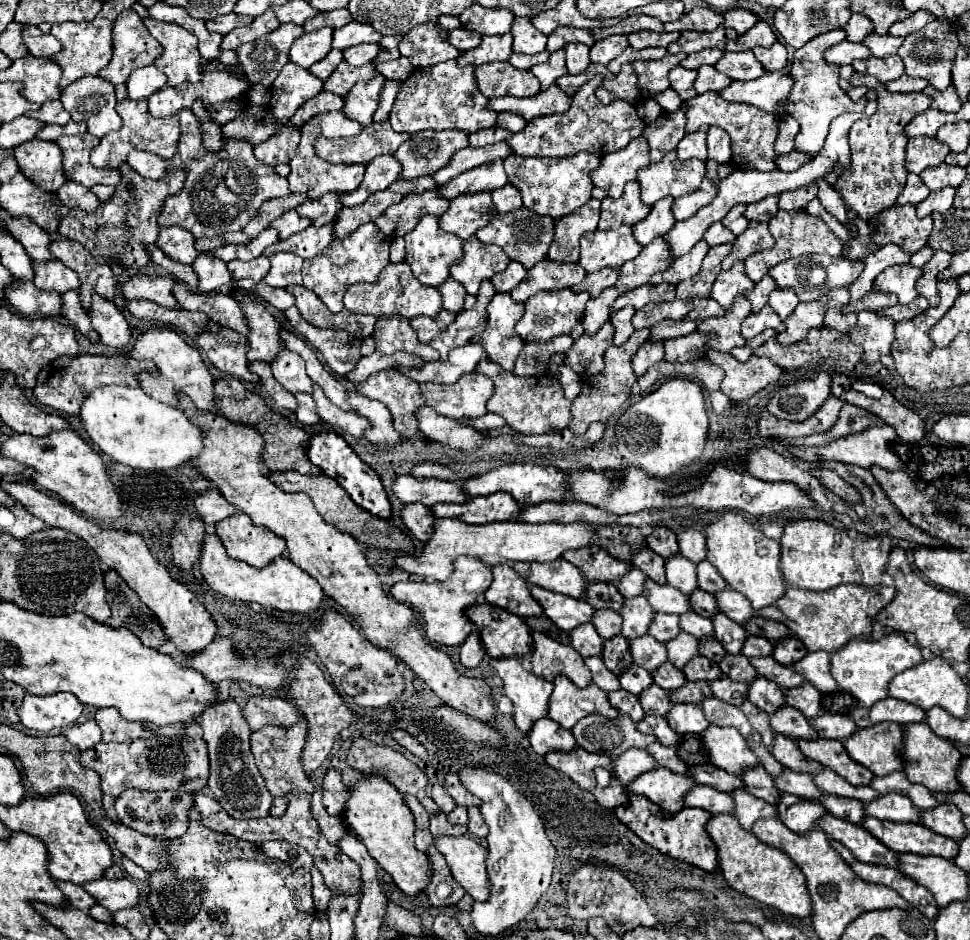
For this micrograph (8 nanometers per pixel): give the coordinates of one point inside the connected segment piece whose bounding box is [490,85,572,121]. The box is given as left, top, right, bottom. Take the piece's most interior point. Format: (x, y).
(554, 100)

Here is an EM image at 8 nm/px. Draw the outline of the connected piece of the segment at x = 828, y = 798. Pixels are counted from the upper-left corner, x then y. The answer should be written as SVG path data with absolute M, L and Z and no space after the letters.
M822 795L818 801L828 813L832 813L834 817L840 817L844 821L850 821L850 823L860 823L862 817L866 815L864 813L864 803L858 801L858 799L844 799L844 797L836 797L836 795Z

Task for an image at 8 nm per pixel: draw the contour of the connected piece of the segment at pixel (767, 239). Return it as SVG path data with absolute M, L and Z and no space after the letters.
M750 221L748 229L736 237L734 241L734 249L728 253L728 257L722 261L722 269L730 269L736 261L744 261L748 255L756 253L756 251L764 251L768 247L772 247L772 235L768 231L766 223L756 223Z

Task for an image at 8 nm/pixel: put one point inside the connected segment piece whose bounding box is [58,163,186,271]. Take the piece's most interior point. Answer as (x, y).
(118, 232)

